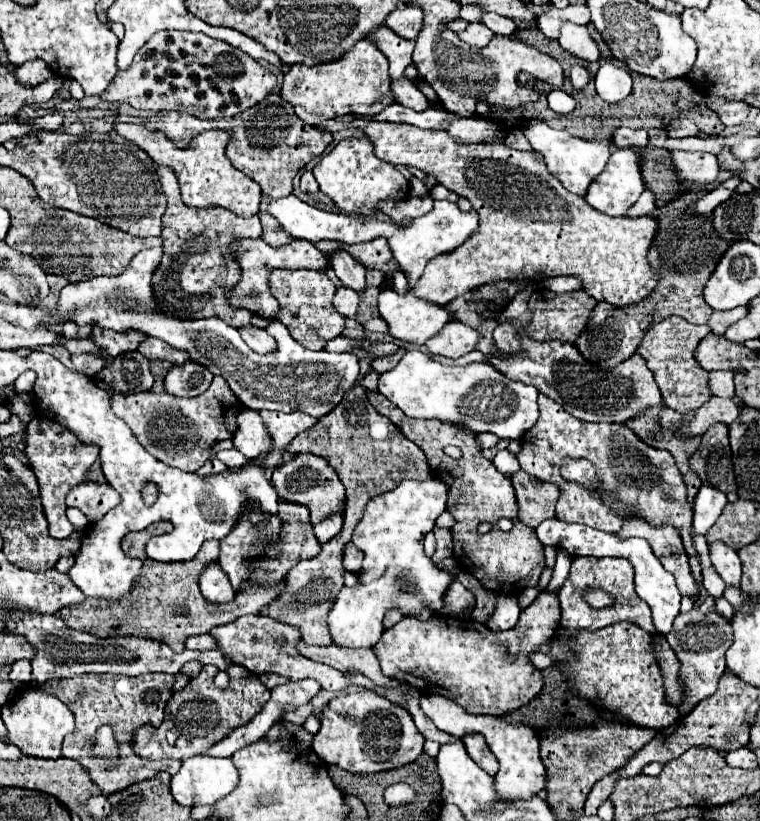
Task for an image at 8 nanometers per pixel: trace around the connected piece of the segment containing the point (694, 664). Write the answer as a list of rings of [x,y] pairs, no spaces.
[[[708,597],[698,609],[692,609],[688,613],[678,613],[678,617],[674,619],[674,627],[672,631],[666,635],[666,641],[670,643],[670,647],[674,649],[676,657],[682,663],[680,669],[680,679],[684,681],[684,685],[688,687],[686,693],[686,701],[682,703],[680,709],[686,707],[694,707],[696,703],[700,703],[704,697],[712,695],[716,691],[718,679],[722,677],[726,663],[724,663],[724,653],[728,651],[728,647],[732,645],[732,629],[730,629],[730,621],[722,619],[716,613],[714,601]]]

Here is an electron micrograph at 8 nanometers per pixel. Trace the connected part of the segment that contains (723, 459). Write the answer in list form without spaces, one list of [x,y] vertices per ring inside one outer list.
[[[716,423],[702,435],[702,441],[688,463],[704,485],[716,487],[724,493],[736,491],[726,423]]]

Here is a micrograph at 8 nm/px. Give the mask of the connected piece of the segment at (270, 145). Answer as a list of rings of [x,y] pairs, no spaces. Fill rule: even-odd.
[[[276,93],[272,99],[264,99],[262,103],[230,119],[198,119],[198,117],[190,117],[188,113],[166,111],[146,119],[146,125],[152,129],[162,129],[170,139],[174,139],[176,145],[182,145],[182,147],[186,147],[194,135],[206,129],[228,131],[230,141],[226,147],[226,155],[230,157],[232,165],[242,173],[246,173],[250,179],[254,179],[262,187],[262,193],[270,197],[290,195],[294,175],[308,161],[320,157],[326,151],[326,147],[332,143],[330,133],[320,131],[312,125],[306,125],[302,119],[296,117],[294,107],[282,101],[282,97]]]

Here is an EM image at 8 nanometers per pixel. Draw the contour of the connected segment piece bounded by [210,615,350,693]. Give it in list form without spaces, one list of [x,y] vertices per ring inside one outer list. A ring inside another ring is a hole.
[[[244,615],[238,617],[238,621],[226,623],[226,625],[218,625],[210,631],[210,635],[216,639],[216,649],[220,649],[226,657],[226,661],[230,663],[238,663],[246,669],[250,669],[256,675],[262,673],[278,673],[284,675],[292,681],[300,681],[306,677],[312,677],[316,681],[320,681],[322,689],[326,691],[344,691],[350,685],[350,679],[346,677],[346,673],[328,667],[324,663],[312,661],[308,657],[302,657],[296,649],[300,637],[300,629],[294,625],[282,625],[280,621],[272,621],[272,617],[266,615]]]

